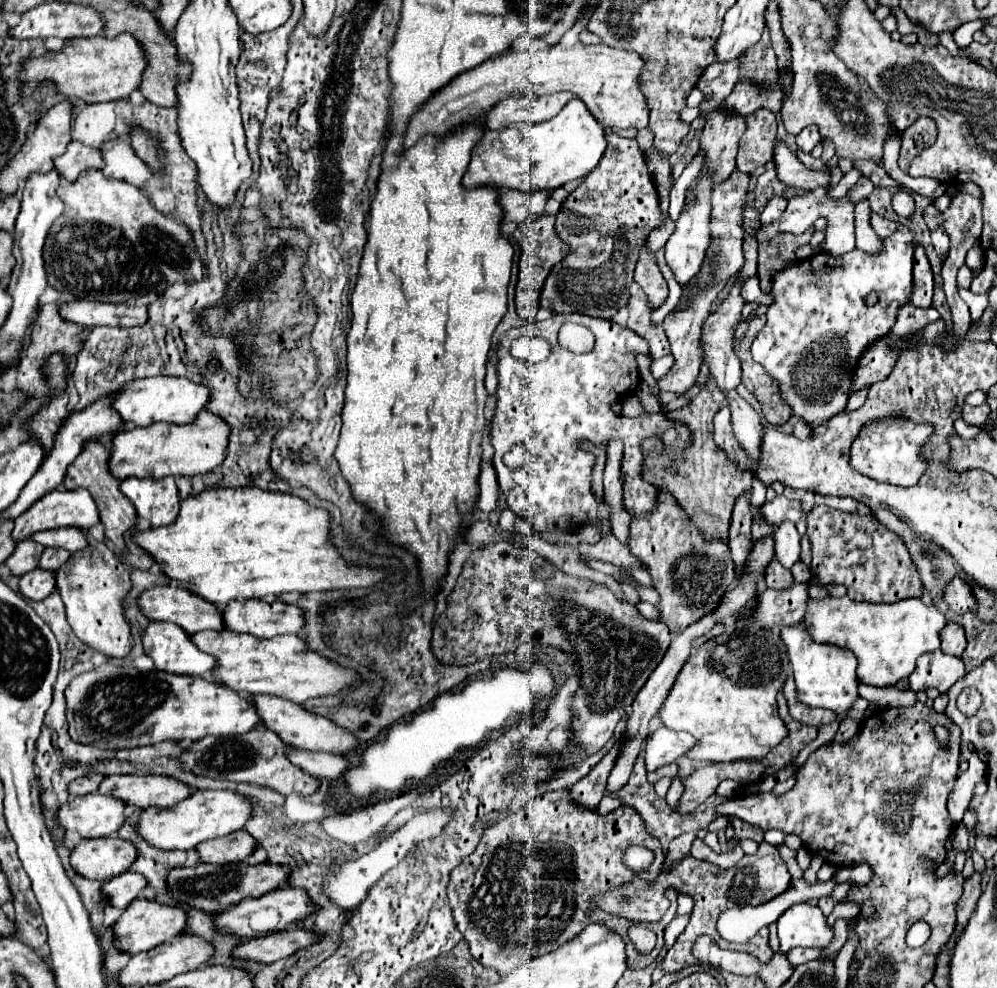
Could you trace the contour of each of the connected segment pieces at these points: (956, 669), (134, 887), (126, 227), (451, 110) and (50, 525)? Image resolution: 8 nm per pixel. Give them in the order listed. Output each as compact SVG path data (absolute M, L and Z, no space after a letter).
M933 651L919 657L915 671L909 677L911 691L925 691L927 687L935 687L941 693L947 691L957 679L965 677L963 659L945 655L943 651Z
M125 871L103 885L103 893L113 907L127 907L145 889L147 879L141 873Z
M87 169L79 181L63 181L57 195L63 199L65 211L55 219L47 233L43 257L47 279L53 289L75 297L89 295L91 301L123 303L137 297L155 299L173 283L201 281L205 277L205 267L193 245L191 229L183 221L175 221L173 217L157 211L139 187L123 179L109 179L101 169Z
M592 13L583 16L583 27L575 23L575 27L569 29L549 51L509 51L455 77L447 87L435 93L419 113L413 115L403 147L415 145L415 141L425 133L445 135L455 125L481 117L487 109L511 93L527 95L527 91L537 95L571 91L587 105L587 109L603 127L643 129L649 121L647 99L641 91L639 79L645 69L645 61L639 57L639 53L613 49L603 43L589 47L581 45L579 31L586 28L591 15Z
M57 489L53 493L47 493L45 497L41 497L35 505L31 505L25 513L21 513L15 519L15 529L13 529L13 541L19 543L27 537L31 537L31 533L37 531L45 531L45 529L57 529L57 527L81 527L81 529L89 529L99 521L97 515L97 507L93 497L85 491L85 489Z

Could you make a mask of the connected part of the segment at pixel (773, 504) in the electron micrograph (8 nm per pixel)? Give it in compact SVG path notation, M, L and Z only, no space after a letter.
M777 495L773 501L767 501L763 507L761 507L761 515L765 517L765 521L773 527L781 525L783 521L793 521L797 523L805 511L803 511L803 503L801 501L791 501L783 495Z

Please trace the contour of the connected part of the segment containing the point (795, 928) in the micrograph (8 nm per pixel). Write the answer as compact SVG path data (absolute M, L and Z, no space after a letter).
M809 903L789 907L777 919L777 931L783 953L793 947L825 949L835 937L835 931L827 925L827 917L821 913L821 909Z

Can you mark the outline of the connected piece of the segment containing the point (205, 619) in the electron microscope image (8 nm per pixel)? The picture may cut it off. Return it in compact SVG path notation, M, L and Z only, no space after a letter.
M153 587L147 589L141 597L139 597L139 605L143 609L143 615L147 615L153 621L171 621L177 623L179 627L183 627L189 635L195 635L197 631L223 631L223 613L217 609L217 605L211 605L209 601L203 601L203 597L195 597L195 593L191 591L181 591L175 587Z

